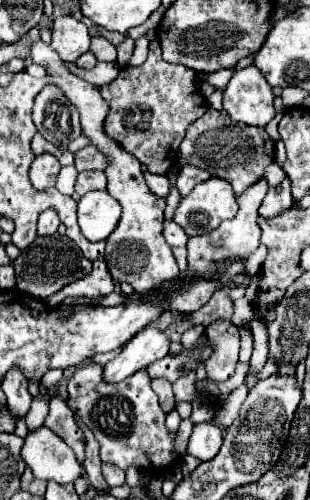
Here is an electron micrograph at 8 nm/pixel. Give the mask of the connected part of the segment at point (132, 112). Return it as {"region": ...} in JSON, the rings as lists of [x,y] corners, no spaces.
{"region":[[[158,40],[150,42],[150,52],[142,66],[122,68],[118,78],[102,86],[100,92],[110,104],[104,122],[106,134],[120,142],[122,148],[136,156],[152,174],[168,174],[174,168],[186,128],[208,110],[208,102],[196,88],[196,72],[180,64],[166,64],[160,56]]]}

